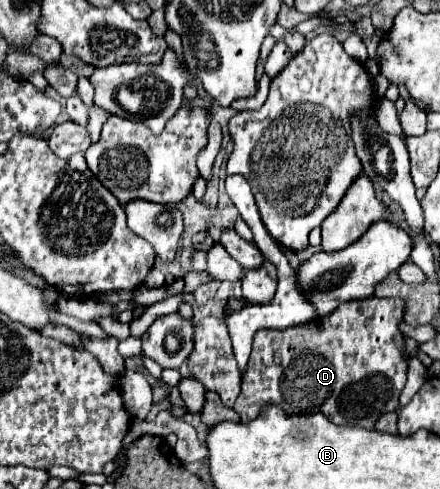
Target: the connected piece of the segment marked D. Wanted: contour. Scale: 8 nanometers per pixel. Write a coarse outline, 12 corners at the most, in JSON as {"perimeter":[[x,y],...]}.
{"perimeter":[[406,303],[254,335],[234,411],[374,429],[400,409]]}

